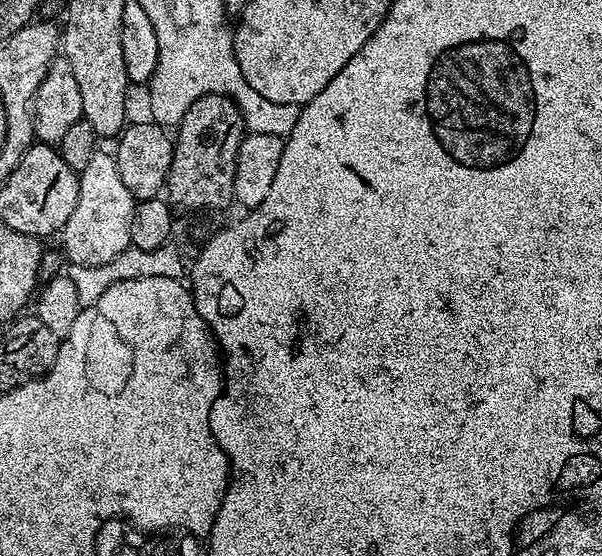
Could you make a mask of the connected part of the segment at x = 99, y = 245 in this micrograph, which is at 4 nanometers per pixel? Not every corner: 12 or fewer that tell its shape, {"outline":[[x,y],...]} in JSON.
{"outline":[[103,150],[79,169],[58,241],[69,265],[129,248],[134,198]]}

